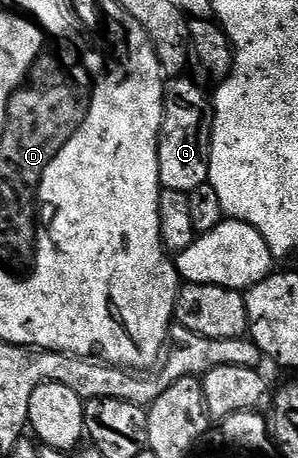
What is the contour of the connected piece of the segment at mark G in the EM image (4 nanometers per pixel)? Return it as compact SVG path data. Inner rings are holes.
M174 78L165 85L162 132L158 135L160 182L165 190L191 192L210 179L210 131L214 129L212 100L198 84Z

